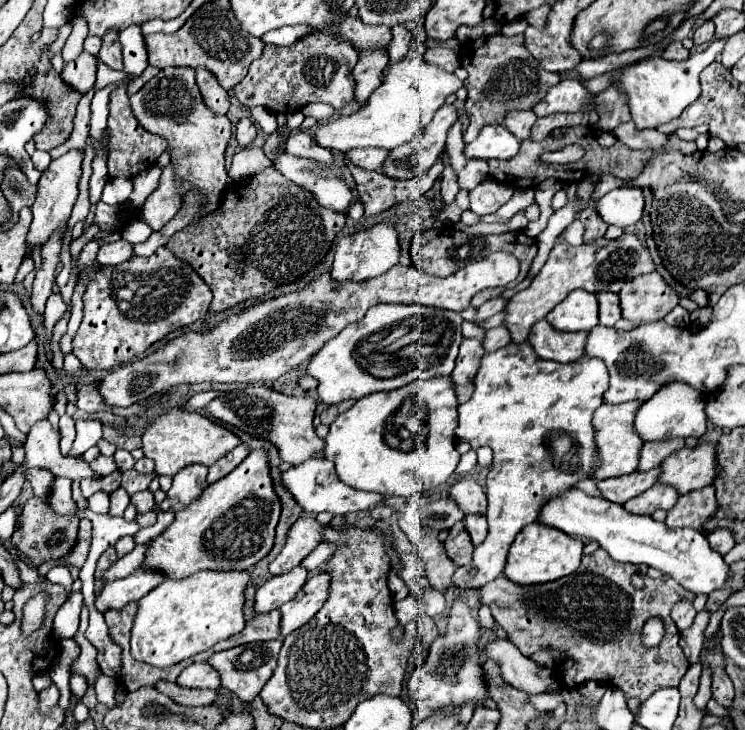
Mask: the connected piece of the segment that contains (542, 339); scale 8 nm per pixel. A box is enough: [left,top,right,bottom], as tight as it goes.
[527,320,587,362]

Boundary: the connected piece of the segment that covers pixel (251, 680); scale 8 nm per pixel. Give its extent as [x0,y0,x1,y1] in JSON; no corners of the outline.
[207,640,281,702]

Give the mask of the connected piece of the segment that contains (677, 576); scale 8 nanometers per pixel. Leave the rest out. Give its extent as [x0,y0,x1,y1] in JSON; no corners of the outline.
[537,488,729,594]

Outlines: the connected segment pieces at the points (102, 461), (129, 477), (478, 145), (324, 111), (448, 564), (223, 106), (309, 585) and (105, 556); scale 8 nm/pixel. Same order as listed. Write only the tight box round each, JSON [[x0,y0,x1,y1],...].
[[91,456,117,476],[123,470,155,496],[463,126,521,160],[302,103,336,121],[427,550,457,592],[197,68,229,114],[279,572,329,640],[97,548,117,576]]

